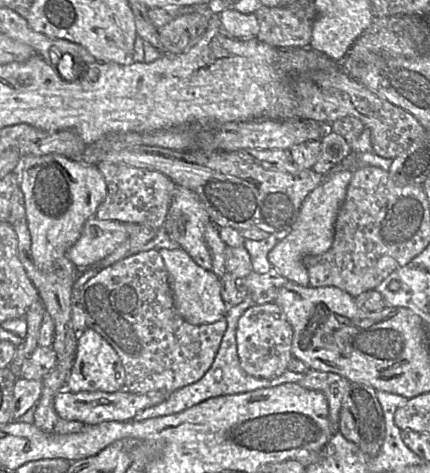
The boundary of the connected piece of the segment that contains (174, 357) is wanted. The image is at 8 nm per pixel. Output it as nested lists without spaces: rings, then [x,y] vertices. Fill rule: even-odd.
[[[158,250],[132,255],[99,270],[83,285],[80,292],[87,325],[116,351],[125,370],[124,390],[134,394],[171,394],[196,383],[213,364],[227,329],[225,319],[212,324],[193,325],[182,318],[176,310],[170,277]]]

